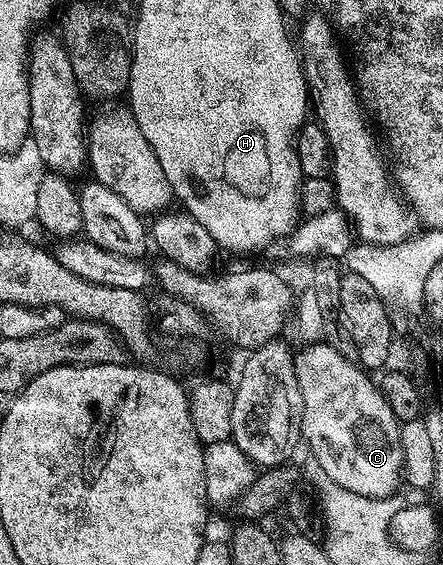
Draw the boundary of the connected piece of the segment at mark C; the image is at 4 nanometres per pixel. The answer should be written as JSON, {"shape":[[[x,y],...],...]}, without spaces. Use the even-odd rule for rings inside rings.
{"shape":[[[325,341],[315,343],[312,345],[307,345],[302,348],[304,350],[303,352],[298,352],[298,354],[295,355],[295,377],[297,381],[299,382],[299,388],[301,389],[301,397],[303,398],[303,433],[301,436],[302,442],[305,444],[307,443],[307,447],[309,450],[311,450],[311,455],[313,458],[315,458],[314,466],[318,468],[320,471],[323,471],[324,474],[328,475],[333,481],[337,483],[337,485],[341,485],[342,488],[344,489],[349,489],[350,492],[352,493],[359,493],[362,497],[367,497],[367,498],[377,498],[377,499],[386,499],[388,497],[393,496],[392,494],[394,493],[395,490],[398,489],[399,483],[401,487],[401,480],[403,479],[403,453],[401,451],[401,429],[399,428],[399,419],[397,417],[393,417],[393,409],[389,409],[389,401],[385,401],[385,397],[381,392],[379,392],[379,384],[376,382],[374,378],[371,379],[366,370],[358,362],[352,361],[348,356],[342,355],[341,353],[337,353],[337,349],[335,347],[330,347],[328,343]]]}

